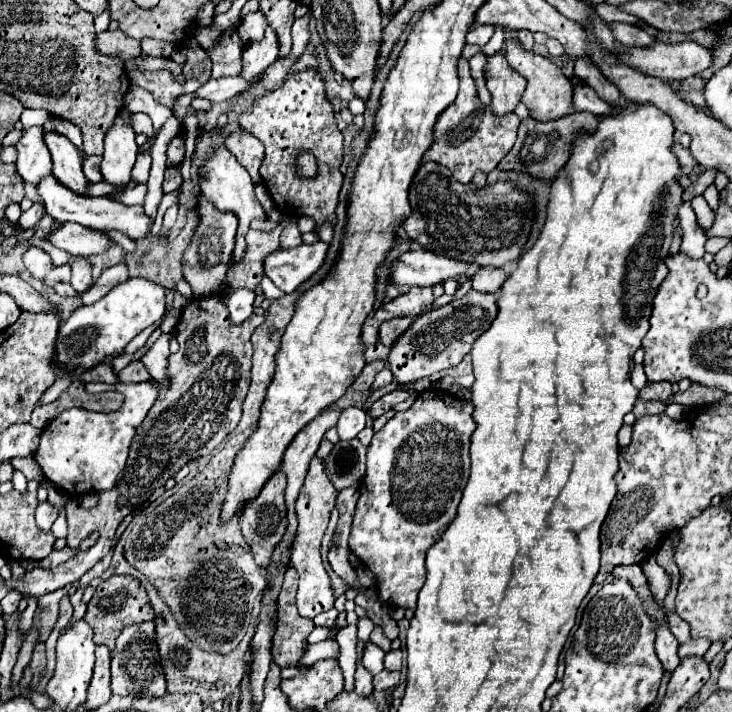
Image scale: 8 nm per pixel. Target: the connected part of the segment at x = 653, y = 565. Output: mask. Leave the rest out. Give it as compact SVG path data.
M649 557L641 567L643 567L643 571L645 571L645 575L647 575L649 583L651 583L651 589L655 591L657 601L663 605L663 599L665 599L665 593L667 593L667 587L669 587L667 573L657 565L655 557Z

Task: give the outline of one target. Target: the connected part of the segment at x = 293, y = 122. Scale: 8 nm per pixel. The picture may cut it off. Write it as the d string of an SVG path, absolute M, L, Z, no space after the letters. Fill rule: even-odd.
M313 69L293 73L283 87L259 97L255 105L239 117L239 123L265 145L265 159L259 173L277 209L287 217L311 217L317 225L329 223L335 227L335 209L339 205L339 191L343 185L343 135L333 117L333 107L325 97L319 73ZM301 151L309 151L317 159L319 173L313 179L297 175L295 161Z

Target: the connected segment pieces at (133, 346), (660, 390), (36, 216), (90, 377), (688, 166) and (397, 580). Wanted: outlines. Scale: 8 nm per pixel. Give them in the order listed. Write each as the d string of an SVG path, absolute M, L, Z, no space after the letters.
M159 322L154 323L151 327L144 329L137 337L135 337L125 348L124 352L120 355L126 355L129 353L134 353L141 347L143 347L149 338L149 336L156 330L159 326Z
M661 381L661 383L651 383L649 387L643 387L643 389L639 391L639 397L641 397L641 399L669 401L671 395L673 395L673 391L671 391L671 383L665 383L665 381Z
M35 203L31 209L27 209L27 211L23 211L21 213L21 217L19 217L19 225L21 227L25 227L25 229L31 229L31 227L35 227L37 225L37 221L41 219L41 215L43 215L43 205L41 203Z
M97 363L95 367L83 371L79 375L79 379L83 383L89 383L89 381L101 381L101 383L117 383L117 375L113 373L111 365L103 365L103 363Z
M675 143L675 147L673 147L673 151L677 153L677 157L679 157L679 163L683 165L683 169L685 169L685 173L689 175L691 173L691 169L697 165L697 161L691 157L691 153L687 151L687 149L683 149L679 143Z
M429 389L419 393L411 409L395 413L387 425L375 433L367 449L367 473L359 487L359 501L349 537L351 551L373 571L379 599L397 607L415 609L417 593L427 579L425 555L437 537L449 527L457 513L461 493L469 479L469 439L475 431L471 401L451 397L447 391Z

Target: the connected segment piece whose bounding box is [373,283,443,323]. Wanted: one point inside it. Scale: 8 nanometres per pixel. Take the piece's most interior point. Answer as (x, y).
(411, 304)

